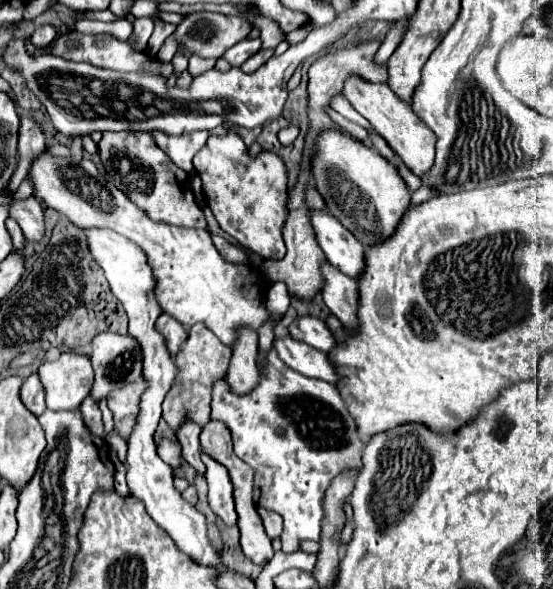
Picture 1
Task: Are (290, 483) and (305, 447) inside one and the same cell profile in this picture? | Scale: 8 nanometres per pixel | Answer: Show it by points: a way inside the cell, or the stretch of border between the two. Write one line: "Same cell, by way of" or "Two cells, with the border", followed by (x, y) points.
Same cell, by way of (287, 484), (293, 472), (301, 469)

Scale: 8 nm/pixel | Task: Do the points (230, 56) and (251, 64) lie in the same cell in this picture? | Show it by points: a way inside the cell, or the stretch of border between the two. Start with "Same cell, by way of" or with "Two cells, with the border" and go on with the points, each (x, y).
Two cells, with the border (240, 67), (250, 56), (252, 56), (252, 54), (256, 55), (257, 53), (259, 53), (262, 47)

